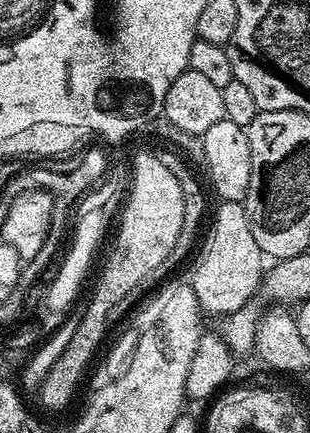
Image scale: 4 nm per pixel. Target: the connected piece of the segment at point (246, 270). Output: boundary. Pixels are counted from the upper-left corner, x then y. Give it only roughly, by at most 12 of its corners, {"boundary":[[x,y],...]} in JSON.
{"boundary":[[221,201],[192,262],[205,315],[257,295],[266,272],[243,202]]}

